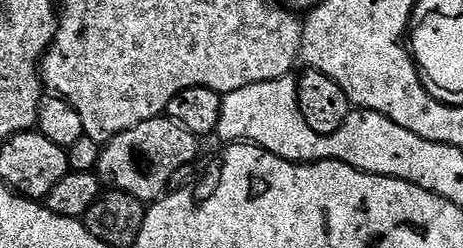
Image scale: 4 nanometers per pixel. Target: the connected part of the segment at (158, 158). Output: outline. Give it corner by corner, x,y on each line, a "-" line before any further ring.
160,115
129,131
121,131
112,141
106,142
99,153
97,176
100,182
133,195
138,201
151,203
168,192
171,180
186,165
191,165
199,157
200,138
194,137
181,123
171,117

